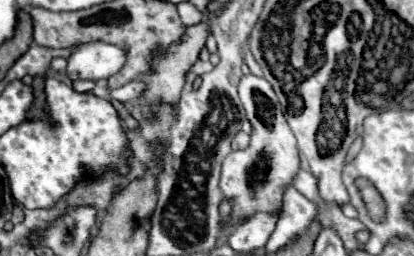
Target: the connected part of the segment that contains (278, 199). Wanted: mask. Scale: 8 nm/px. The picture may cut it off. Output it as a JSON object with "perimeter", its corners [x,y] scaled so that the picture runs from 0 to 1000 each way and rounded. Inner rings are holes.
{"perimeter":[[[589,293],[580,316],[580,395],[594,426],[594,457],[604,465],[614,520],[599,582],[560,590],[536,637],[531,738],[541,777],[565,777],[565,871],[614,840],[618,824],[662,832],[681,801],[681,723],[700,715],[715,668],[725,660],[720,582],[710,527],[686,465],[671,379],[657,332],[638,301]]]}

